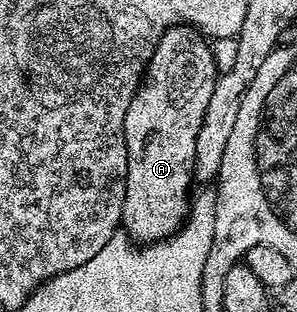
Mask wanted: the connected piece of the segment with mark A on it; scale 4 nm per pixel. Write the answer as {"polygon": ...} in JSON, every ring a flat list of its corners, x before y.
{"polygon":[[178,25,167,29,145,70,145,77,137,87,131,105,127,105,127,117,123,121,123,133,127,145,127,181,125,200,121,214,121,227,137,245,160,243,181,230,191,214,189,186,194,186,195,153,199,131,207,113,211,95,215,93,219,66,213,56,210,40,196,27]]}

